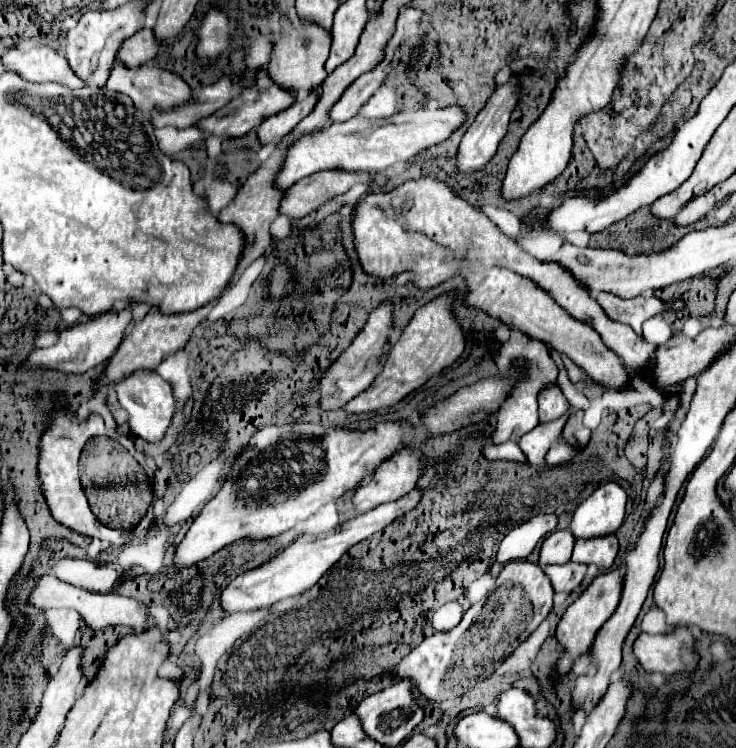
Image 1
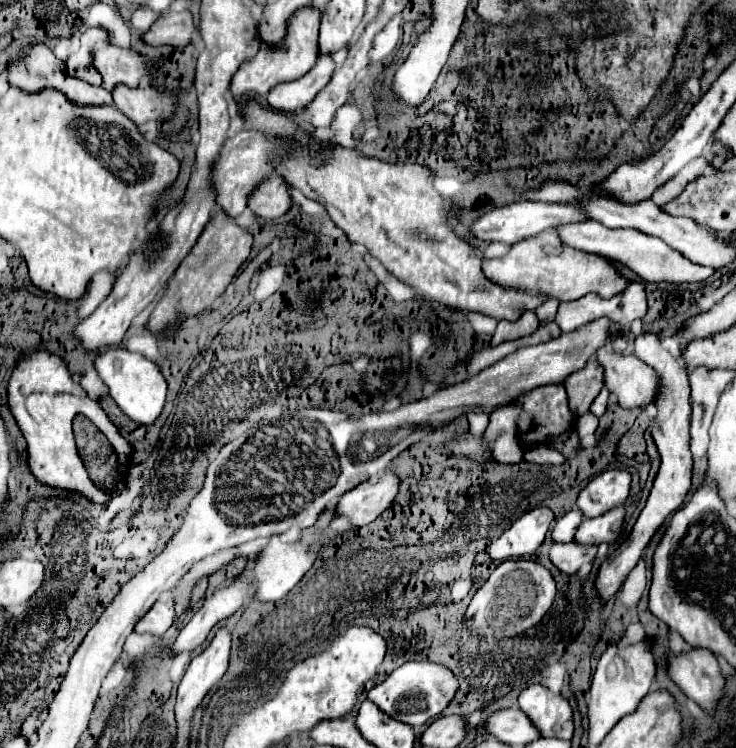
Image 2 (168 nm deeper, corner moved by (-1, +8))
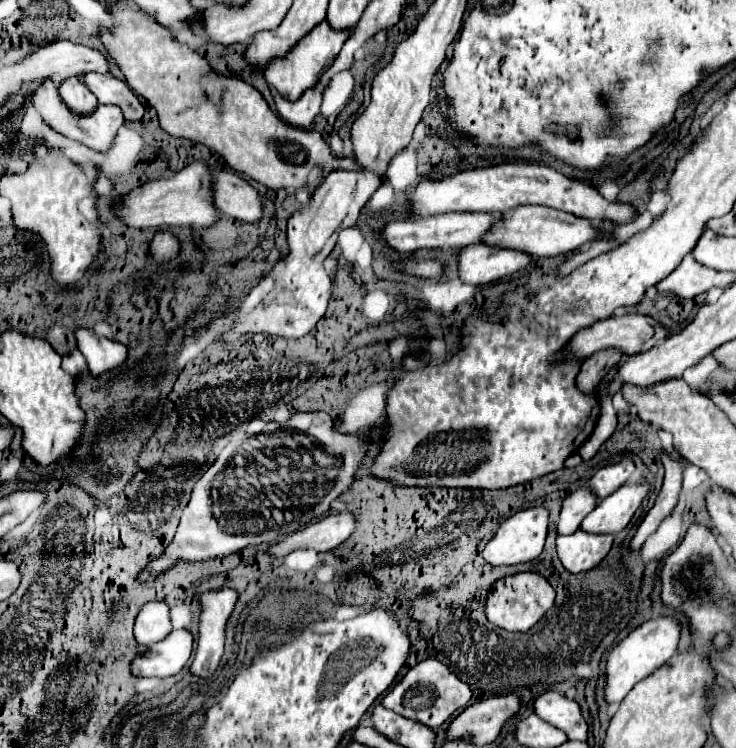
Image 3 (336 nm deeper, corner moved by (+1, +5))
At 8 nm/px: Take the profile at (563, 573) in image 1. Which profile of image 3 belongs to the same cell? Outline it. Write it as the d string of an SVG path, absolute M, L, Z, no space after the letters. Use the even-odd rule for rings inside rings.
M582 530L570 536L556 538L556 550L562 566L572 572L588 572L602 562L612 546L614 536L610 534L584 534Z

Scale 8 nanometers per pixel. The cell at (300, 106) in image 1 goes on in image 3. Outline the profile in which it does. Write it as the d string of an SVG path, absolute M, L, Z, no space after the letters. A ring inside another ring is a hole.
M322 22L318 24L312 32L308 32L294 48L292 48L292 54L288 54L288 60L278 60L272 62L272 66L268 66L264 70L264 78L268 82L268 88L274 92L274 94L280 94L284 100L290 100L290 102L296 102L308 88L316 86L320 74L324 70L328 70L328 66L332 66L332 62L336 60L342 44L346 42L346 38L350 36L350 30L344 30L344 32L336 32L328 26L328 22Z

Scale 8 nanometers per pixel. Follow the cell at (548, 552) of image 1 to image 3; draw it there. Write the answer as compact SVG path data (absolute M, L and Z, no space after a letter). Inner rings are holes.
M580 488L564 498L560 522L558 522L558 534L572 534L580 528L582 520L590 510L596 508L596 498L588 488Z

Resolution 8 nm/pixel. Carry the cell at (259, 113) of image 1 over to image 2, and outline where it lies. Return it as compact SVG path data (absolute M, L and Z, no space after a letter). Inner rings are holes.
M302 7L298 9L292 17L290 23L286 23L288 31L286 31L286 39L278 45L278 47L270 47L268 43L262 43L260 39L260 49L258 53L248 59L248 63L244 63L232 83L230 83L230 91L234 95L234 99L240 103L246 95L266 95L272 87L276 87L278 83L286 83L286 81L296 81L300 79L304 73L308 73L318 57L318 27L320 27L320 11L314 7Z

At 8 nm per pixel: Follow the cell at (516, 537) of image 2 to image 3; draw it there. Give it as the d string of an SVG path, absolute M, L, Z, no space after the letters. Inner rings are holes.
M528 508L516 512L512 518L508 518L498 532L492 536L492 540L484 548L484 560L492 566L502 566L502 564L520 564L520 562L530 562L540 556L546 540L546 530L548 530L548 510L546 508Z

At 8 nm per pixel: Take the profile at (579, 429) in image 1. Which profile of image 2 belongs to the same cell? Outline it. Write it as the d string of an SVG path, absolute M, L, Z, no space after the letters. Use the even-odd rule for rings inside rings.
M590 359L586 367L572 373L564 381L564 387L568 393L572 413L580 417L590 409L592 401L598 397L600 389L604 387L604 367L596 359Z

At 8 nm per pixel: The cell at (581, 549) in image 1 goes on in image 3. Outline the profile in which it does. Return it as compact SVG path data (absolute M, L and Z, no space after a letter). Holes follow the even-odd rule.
M644 482L622 486L598 502L598 506L584 518L580 530L588 534L618 534L632 520L646 492L648 486Z

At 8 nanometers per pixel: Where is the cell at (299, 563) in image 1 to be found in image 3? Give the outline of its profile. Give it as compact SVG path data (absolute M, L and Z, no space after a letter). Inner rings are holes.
M172 630L166 640L152 644L148 652L144 652L132 662L132 674L142 678L174 676L186 666L192 654L192 644L194 636L190 630Z

